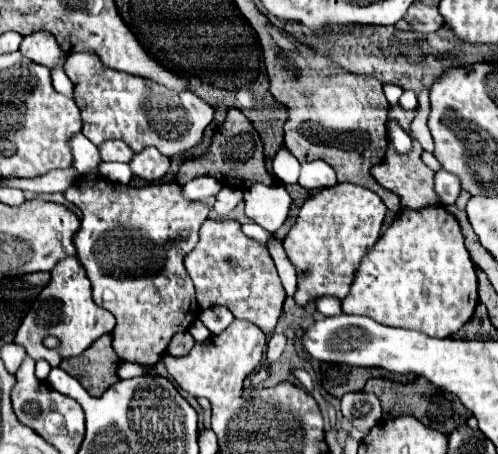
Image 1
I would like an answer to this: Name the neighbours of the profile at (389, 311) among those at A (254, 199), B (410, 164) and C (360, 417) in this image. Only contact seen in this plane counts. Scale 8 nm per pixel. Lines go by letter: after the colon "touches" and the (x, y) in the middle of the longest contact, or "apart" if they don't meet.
A: apart
B: touches (421, 209)
C: apart

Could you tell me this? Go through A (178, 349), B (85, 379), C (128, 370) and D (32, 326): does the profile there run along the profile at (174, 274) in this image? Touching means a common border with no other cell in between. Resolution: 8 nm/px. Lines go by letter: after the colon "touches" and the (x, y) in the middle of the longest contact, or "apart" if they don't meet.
A: touches (171, 338)
B: touches (113, 348)
C: touches (133, 362)
D: touches (91, 294)

